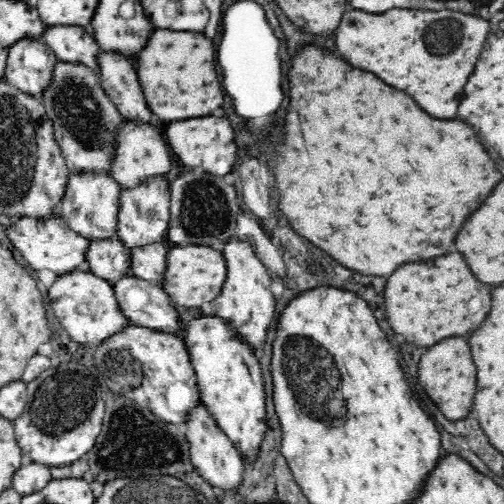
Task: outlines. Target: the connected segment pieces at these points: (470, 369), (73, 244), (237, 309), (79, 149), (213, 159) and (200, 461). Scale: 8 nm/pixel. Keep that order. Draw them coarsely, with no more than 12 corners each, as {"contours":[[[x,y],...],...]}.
{"contours":[[[464,336],[418,364],[430,401],[451,420],[472,410],[476,369]],[[57,209],[23,213],[7,236],[34,270],[85,264],[88,239]],[[250,242],[222,246],[226,278],[209,310],[256,349],[274,318],[274,278]],[[57,59],[40,97],[68,169],[109,170],[123,116],[98,69]],[[226,118],[168,126],[168,146],[186,166],[232,172],[234,130]],[[199,399],[182,420],[193,463],[232,488],[242,452]]]}

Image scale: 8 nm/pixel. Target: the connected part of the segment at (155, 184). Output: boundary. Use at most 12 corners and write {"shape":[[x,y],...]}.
{"shape":[[167,172],[119,184],[115,236],[161,242],[171,217]]}

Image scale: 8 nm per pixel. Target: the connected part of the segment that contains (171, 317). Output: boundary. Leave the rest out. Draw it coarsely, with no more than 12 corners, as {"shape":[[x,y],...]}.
{"shape":[[128,272],[114,280],[129,322],[170,333],[174,304],[159,284]]}

